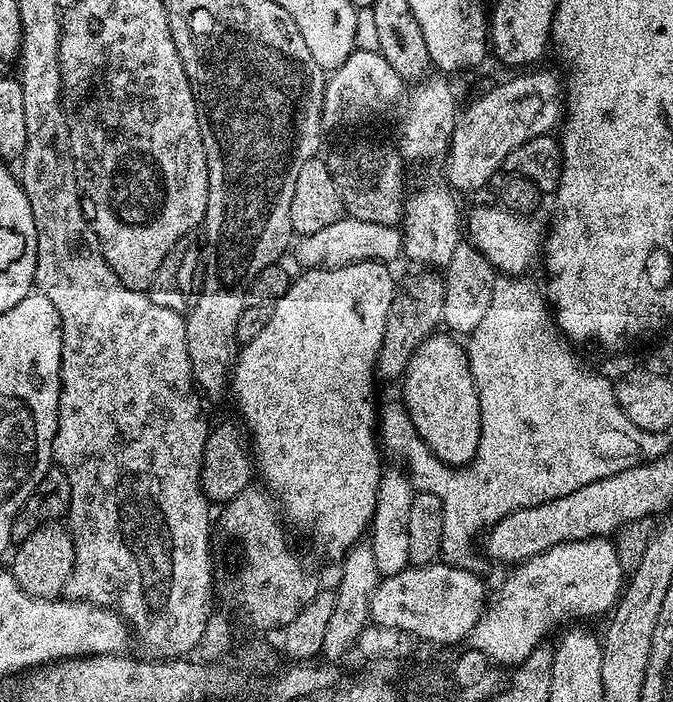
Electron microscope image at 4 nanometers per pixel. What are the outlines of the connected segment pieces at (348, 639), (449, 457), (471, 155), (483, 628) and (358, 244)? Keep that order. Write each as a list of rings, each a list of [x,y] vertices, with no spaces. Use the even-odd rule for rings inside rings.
[[[371,543],[355,544],[344,557],[340,568],[340,581],[334,587],[334,610],[326,625],[326,635],[322,637],[320,656],[328,662],[340,662],[348,651],[357,647],[360,635],[370,623],[372,614],[372,592],[382,579],[378,566],[374,562],[374,550]]]
[[[437,330],[427,336],[414,350],[402,377],[402,403],[410,414],[414,430],[426,442],[428,449],[449,466],[463,466],[472,461],[480,437],[480,392],[472,377],[465,345],[456,340],[459,339],[455,335],[444,330]]]
[[[540,70],[521,71],[524,72],[521,76],[482,93],[464,113],[459,113],[447,148],[448,165],[444,168],[448,175],[447,183],[457,193],[482,187],[499,168],[507,165],[509,154],[518,150],[522,142],[557,131],[566,112],[562,80],[552,72],[536,71]]]
[[[597,538],[595,540],[575,540],[574,542],[566,542],[565,544],[559,544],[558,546],[550,546],[550,550],[545,552],[539,552],[534,554],[528,560],[523,560],[521,564],[515,565],[511,569],[512,572],[504,580],[504,585],[496,592],[496,597],[491,597],[490,603],[487,605],[486,611],[481,616],[480,621],[474,626],[472,633],[468,635],[467,643],[471,645],[475,651],[481,652],[484,656],[488,657],[493,664],[497,666],[515,666],[522,663],[529,654],[541,645],[544,635],[548,632],[548,627],[551,626],[555,620],[564,620],[567,616],[600,616],[611,613],[612,609],[616,606],[616,601],[620,599],[621,591],[626,583],[626,569],[618,562],[618,554],[616,553],[616,545],[611,539]]]
[[[347,214],[340,217],[338,222],[330,222],[323,230],[314,230],[314,234],[300,236],[295,241],[296,260],[301,269],[337,268],[350,266],[363,260],[379,260],[393,262],[401,259],[404,247],[404,237],[399,227],[378,222],[362,222]]]

